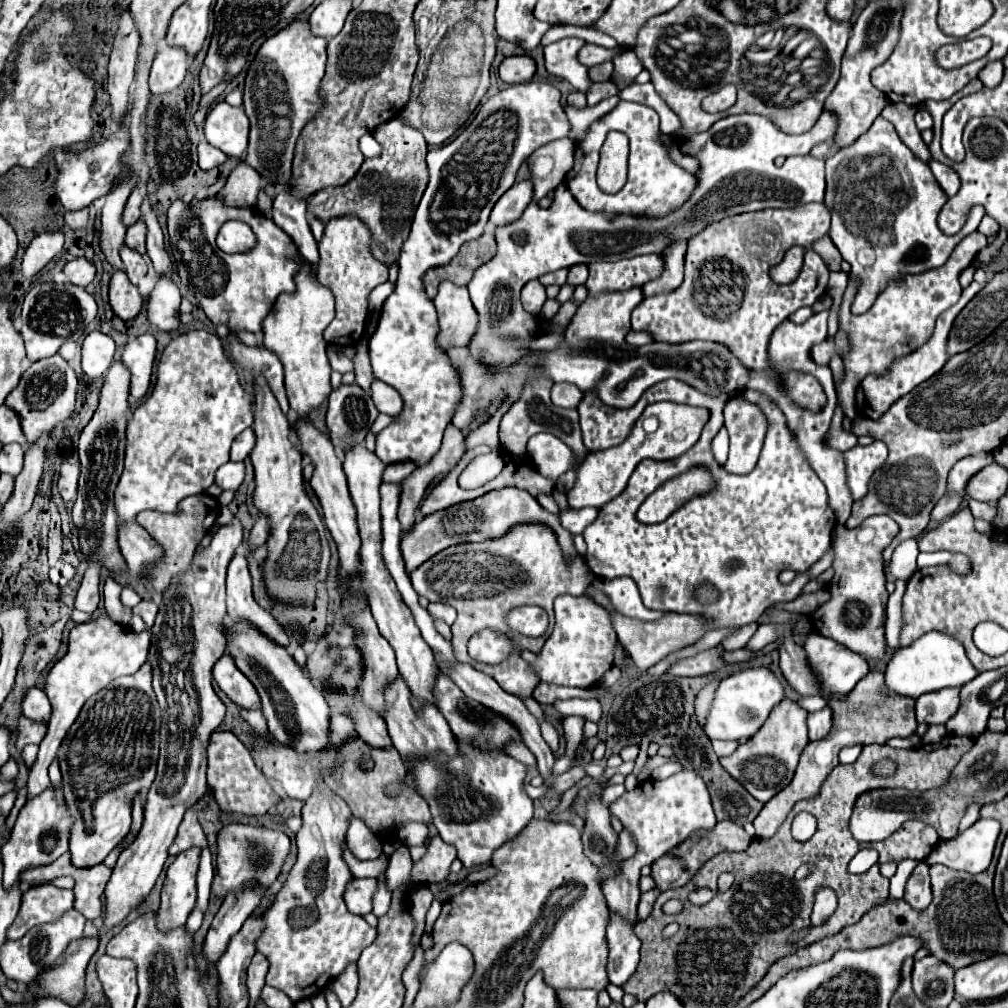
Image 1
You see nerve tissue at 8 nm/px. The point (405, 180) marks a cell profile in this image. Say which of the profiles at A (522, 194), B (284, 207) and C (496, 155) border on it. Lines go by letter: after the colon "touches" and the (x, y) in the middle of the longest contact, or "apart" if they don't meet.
A: apart
B: touches (306, 206)
C: touches (417, 206)

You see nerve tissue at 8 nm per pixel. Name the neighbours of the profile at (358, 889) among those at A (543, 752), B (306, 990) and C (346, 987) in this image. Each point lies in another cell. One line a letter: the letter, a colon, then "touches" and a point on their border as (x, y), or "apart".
A: apart
B: touches (346, 903)
C: apart

